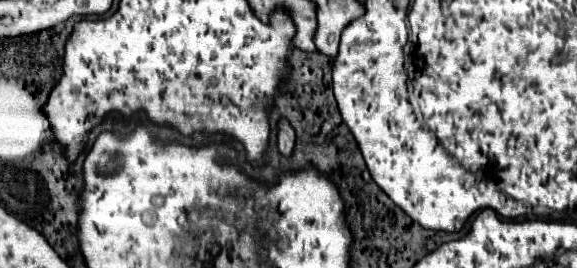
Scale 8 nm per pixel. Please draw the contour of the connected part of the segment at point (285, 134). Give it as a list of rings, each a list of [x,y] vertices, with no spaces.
[[[281,120],[281,124],[279,124],[277,144],[279,144],[281,156],[287,156],[287,158],[293,156],[293,148],[295,148],[295,132],[293,132],[293,128],[289,126],[287,120]]]

